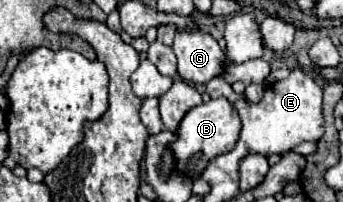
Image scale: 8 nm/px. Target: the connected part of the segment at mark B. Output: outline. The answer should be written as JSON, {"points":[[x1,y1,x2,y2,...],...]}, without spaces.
{"points":[[213,98,207,104,199,104,193,110,189,110,177,130,177,140,169,144,169,148,175,154,177,170,187,172,193,178,199,178,199,174,205,170,211,158,233,150,233,144,237,144,237,136,241,132,241,120,237,116,237,110,227,98]]}

